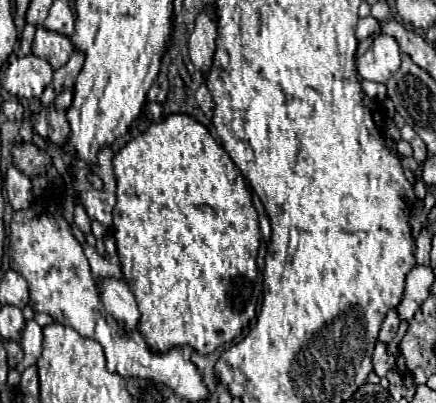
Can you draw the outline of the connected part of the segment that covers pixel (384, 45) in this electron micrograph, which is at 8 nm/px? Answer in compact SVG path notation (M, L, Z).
M379 35L373 45L357 59L357 71L367 81L385 83L401 65L401 49L389 35Z

